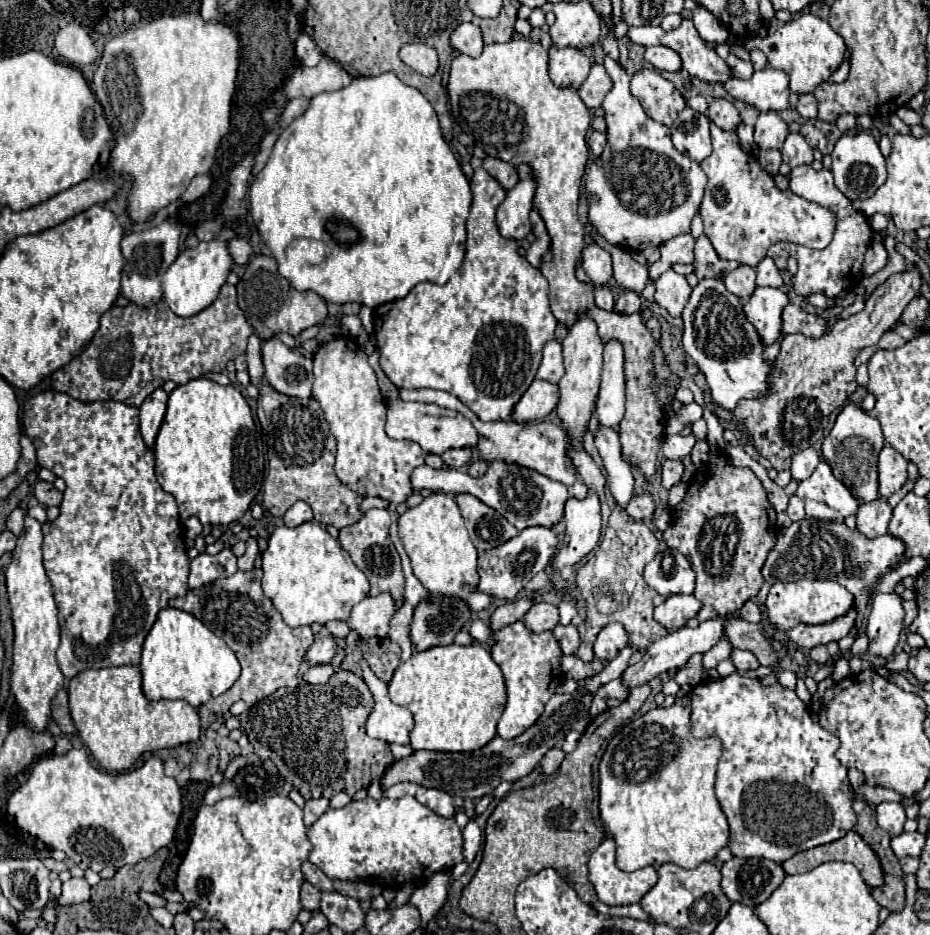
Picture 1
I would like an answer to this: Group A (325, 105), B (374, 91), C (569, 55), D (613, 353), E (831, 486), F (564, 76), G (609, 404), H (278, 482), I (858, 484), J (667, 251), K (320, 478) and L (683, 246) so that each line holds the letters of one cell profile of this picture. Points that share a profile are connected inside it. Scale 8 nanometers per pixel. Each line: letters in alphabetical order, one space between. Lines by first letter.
A B
C F
D G
E
H K
I
J L

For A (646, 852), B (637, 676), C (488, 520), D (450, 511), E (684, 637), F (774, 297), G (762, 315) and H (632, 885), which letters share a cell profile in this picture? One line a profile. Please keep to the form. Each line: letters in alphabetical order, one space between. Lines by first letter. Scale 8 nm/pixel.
A
B E
C
D
F G
H

